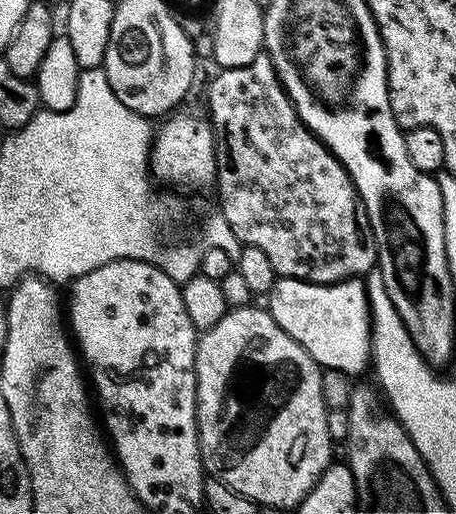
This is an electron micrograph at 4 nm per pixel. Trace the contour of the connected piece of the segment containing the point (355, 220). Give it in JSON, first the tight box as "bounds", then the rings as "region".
{"bounds":[206,53,377,283],"region":[[[260,53],[249,65],[240,67],[224,67],[214,72],[211,84],[207,87],[206,114],[211,121],[211,128],[215,134],[215,160],[217,161],[217,173],[215,174],[215,187],[219,191],[219,207],[223,220],[233,229],[239,242],[248,246],[261,249],[272,263],[276,276],[284,279],[304,279],[306,283],[343,283],[346,279],[357,279],[366,276],[366,271],[376,266],[377,248],[375,246],[375,234],[371,228],[371,222],[367,220],[367,211],[363,207],[363,201],[359,198],[359,190],[353,185],[349,173],[337,161],[337,157],[326,147],[321,140],[313,134],[301,121],[297,109],[291,104],[291,98],[287,96],[287,90],[283,88],[283,82],[279,79],[277,69],[266,53]]]}

